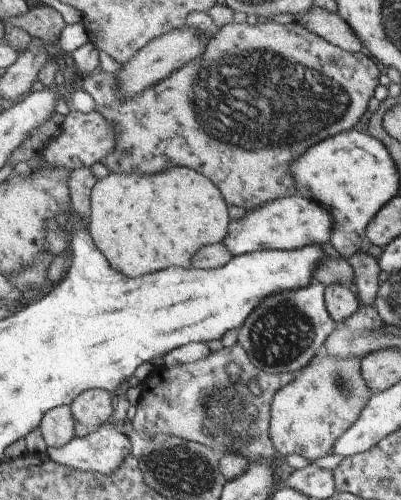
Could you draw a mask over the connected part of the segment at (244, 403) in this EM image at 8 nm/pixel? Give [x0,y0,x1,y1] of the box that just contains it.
[132,343,296,462]

